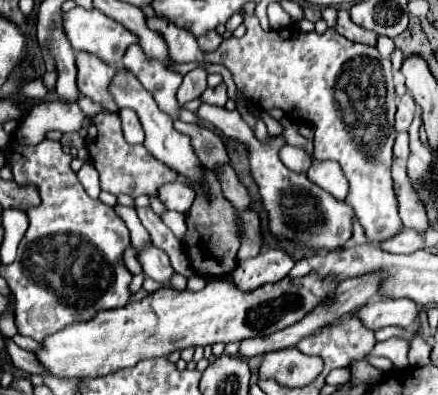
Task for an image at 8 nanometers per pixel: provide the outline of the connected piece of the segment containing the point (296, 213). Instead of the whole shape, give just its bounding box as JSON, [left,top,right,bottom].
[196,103,354,251]

